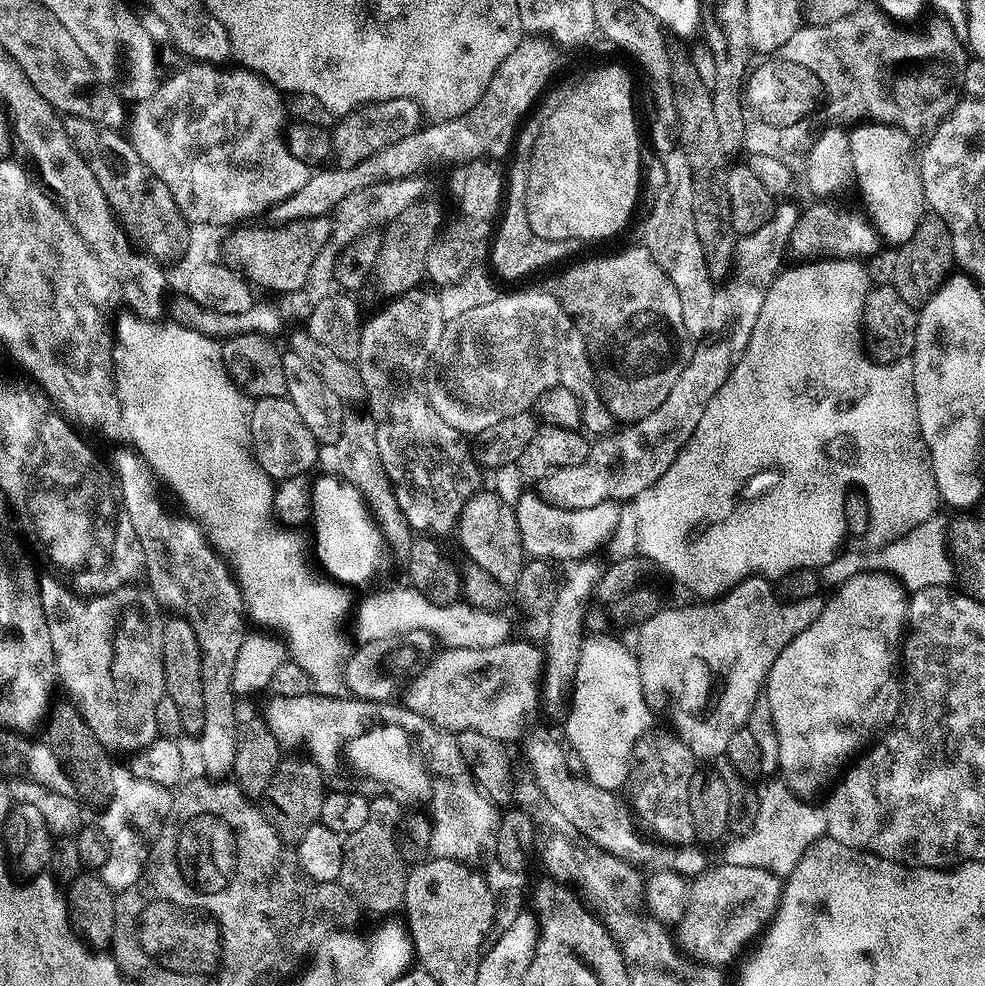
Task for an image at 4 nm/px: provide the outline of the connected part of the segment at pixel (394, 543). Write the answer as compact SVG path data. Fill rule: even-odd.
M356 410L345 411L342 422L342 434L334 445L336 452L336 468L340 479L350 482L362 494L362 498L368 504L380 531L383 532L385 541L400 558L407 557L410 546L414 539L411 526L406 522L402 510L398 506L398 498L388 483L388 476L382 470L382 464L378 458L378 438L376 437L376 425L372 423L367 415L359 416Z

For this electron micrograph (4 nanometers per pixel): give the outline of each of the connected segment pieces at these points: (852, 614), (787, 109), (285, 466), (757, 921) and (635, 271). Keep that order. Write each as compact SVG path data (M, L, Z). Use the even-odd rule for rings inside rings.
M881 571L859 573L836 588L825 599L822 614L778 654L766 681L766 695L770 714L774 714L774 730L778 730L778 772L795 796L816 798L812 796L827 789L861 749L895 724L902 699L898 691L898 657L907 618L908 600L896 578Z
M861 6L838 22L817 28L801 26L790 42L780 47L779 52L765 55L761 59L764 61L757 68L755 65L744 77L743 151L748 154L770 154L770 158L786 162L788 168L800 170L812 143L825 128L832 125L855 126L872 121L892 124L913 138L927 137L960 101L962 65L966 60L965 41L948 27L944 19L933 19L925 26L924 36L920 32L911 36L875 7Z
M287 396L262 398L253 403L250 414L250 438L252 455L256 457L257 466L273 482L311 473L310 470L315 466L321 452L314 434L310 434L310 429L302 422L294 402L290 402Z
M727 862L709 867L691 881L688 909L678 922L679 945L701 962L725 966L769 927L780 907L781 891L781 877L772 872Z
M642 246L628 248L621 256L600 256L597 260L584 260L581 264L576 264L561 274L558 296L562 301L562 308L572 315L572 320L576 323L573 324L575 331L579 332L580 337L586 342L592 365L596 371L596 383L600 385L600 393L610 410L613 421L620 423L621 420L621 425L627 426L637 424L639 420L646 418L646 414L654 414L654 410L658 410L658 406L666 402L666 396L670 394L670 390L674 390L674 384L678 382L682 370L686 370L686 366L691 362L694 351L692 335L682 323L682 305L678 298L678 290L674 290L674 282L670 282L670 278L662 274L662 266L658 266L658 262L654 262L654 258L650 258L650 254Z

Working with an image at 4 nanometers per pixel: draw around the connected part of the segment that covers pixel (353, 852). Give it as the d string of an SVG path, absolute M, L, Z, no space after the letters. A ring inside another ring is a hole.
M373 796L368 801L370 815L360 829L344 837L342 870L339 885L349 897L352 896L364 908L372 912L396 914L404 908L406 890L406 865L396 845L396 831L400 825L402 806L389 796Z

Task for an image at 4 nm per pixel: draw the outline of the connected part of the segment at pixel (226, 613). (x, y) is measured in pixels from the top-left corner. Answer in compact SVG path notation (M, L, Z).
M132 454L129 460L116 456L112 464L116 467L118 499L125 516L132 523L136 543L146 553L147 559L148 556L152 559L152 564L145 563L142 568L143 575L148 575L147 587L156 595L161 609L182 617L192 627L202 650L202 706L206 709L206 723L202 726L198 743L203 775L208 778L227 777L234 766L238 727L238 694L232 688L234 662L246 635L246 613L240 587L236 585L236 577L228 561L212 547L204 529L187 515L175 516L164 509L160 492L156 489L157 477L139 454Z

